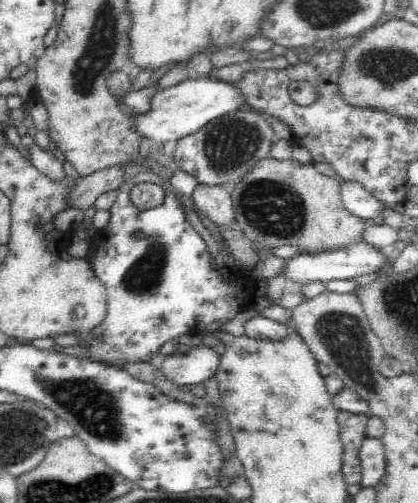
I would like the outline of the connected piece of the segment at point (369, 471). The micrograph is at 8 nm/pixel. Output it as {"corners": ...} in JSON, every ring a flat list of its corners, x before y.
{"corners":[[364,439,360,447,361,487,374,487,386,473,386,448,381,439]]}

